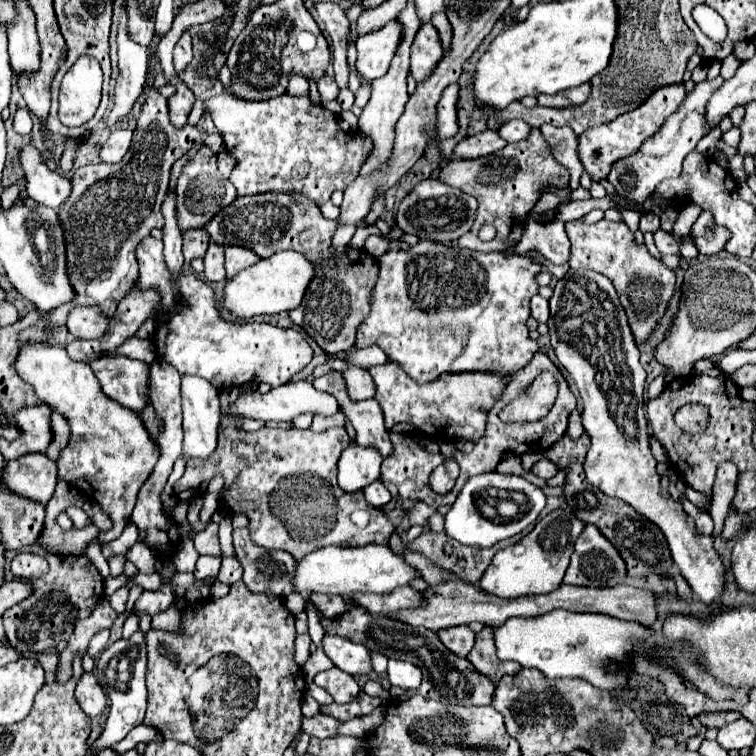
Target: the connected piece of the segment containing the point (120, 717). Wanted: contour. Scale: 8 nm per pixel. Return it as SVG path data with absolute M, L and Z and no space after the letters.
M137 630L131 638L121 638L109 648L105 648L97 662L99 668L99 684L109 696L109 718L105 724L105 730L95 740L95 748L107 748L117 744L127 736L127 732L143 722L145 716L145 704L147 704L147 688L145 688L145 672L147 672L147 644L145 634Z

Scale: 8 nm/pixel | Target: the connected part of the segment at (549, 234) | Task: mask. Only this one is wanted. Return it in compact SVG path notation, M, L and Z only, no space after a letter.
M533 218L527 220L523 228L523 236L517 245L505 250L507 254L523 254L527 248L539 250L545 258L549 258L553 264L567 264L569 262L569 238L565 232L563 220L551 220L551 222L537 222Z

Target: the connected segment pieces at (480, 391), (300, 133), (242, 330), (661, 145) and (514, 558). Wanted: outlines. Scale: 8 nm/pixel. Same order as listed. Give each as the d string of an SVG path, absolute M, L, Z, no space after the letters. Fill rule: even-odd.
M389 360L383 366L371 366L369 374L373 376L377 386L375 400L381 404L381 410L385 412L387 430L395 424L405 422L435 440L469 440L473 444L483 436L489 410L501 398L503 390L509 386L513 378L513 374L507 376L499 372L447 372L427 384L417 384L393 360Z
M223 92L207 102L196 100L188 124L195 126L204 110L211 112L225 148L237 160L229 176L229 182L237 188L237 196L265 192L303 194L317 206L323 206L335 190L345 190L351 184L361 168L361 160L373 148L369 136L341 130L337 114L311 104L309 98L285 94L265 102L243 102Z
M145 238L141 242L141 248L137 248L137 260L139 260L139 278L137 286L139 288L155 288L161 294L161 302L155 308L153 316L167 316L163 322L157 322L153 338L157 338L157 354L177 368L181 376L201 376L209 380L217 390L225 390L231 386L245 386L245 384L269 384L271 388L277 388L285 382L289 382L299 370L303 370L311 358L313 358L313 348L305 340L305 336L293 328L279 328L267 322L227 322L219 316L219 306L215 292L195 274L183 274L179 272L175 278L171 270L167 268L163 260L163 240L155 238ZM171 284L177 284L177 294L173 292Z
M721 76L699 82L695 86L695 90L689 92L689 96L685 98L685 104L681 106L681 110L677 110L677 114L671 116L653 138L647 138L637 154L621 158L611 166L607 180L615 186L615 190L621 196L627 196L635 202L645 202L647 196L651 196L653 190L665 178L677 178L681 174L681 164L683 164L685 156L697 146L697 142L703 136L707 136L715 128L715 126L707 124L707 120L705 120L705 106L707 106L707 100L713 96L713 92L719 86L722 86L723 82L725 80Z
M571 508L553 510L543 516L535 528L521 538L517 544L499 550L493 556L483 578L477 582L489 594L499 598L519 598L529 594L549 594L563 582L563 574L569 566L569 558L573 554L575 540L583 530L583 522L573 514Z

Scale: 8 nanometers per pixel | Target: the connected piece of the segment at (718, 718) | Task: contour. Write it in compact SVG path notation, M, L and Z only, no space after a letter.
M703 712L703 714L699 714L697 716L705 726L709 726L709 728L721 728L723 724L731 724L731 722L735 722L737 718L741 718L741 714L739 712Z

